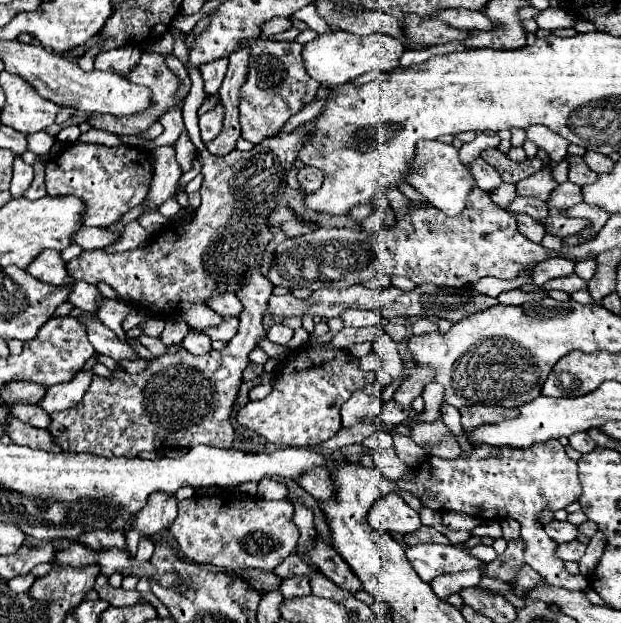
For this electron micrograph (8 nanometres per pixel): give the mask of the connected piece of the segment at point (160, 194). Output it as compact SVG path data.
M155 150L151 152L151 162L155 168L155 176L151 182L151 190L145 200L145 212L155 212L177 192L177 182L183 176L181 166L175 160L175 150Z

